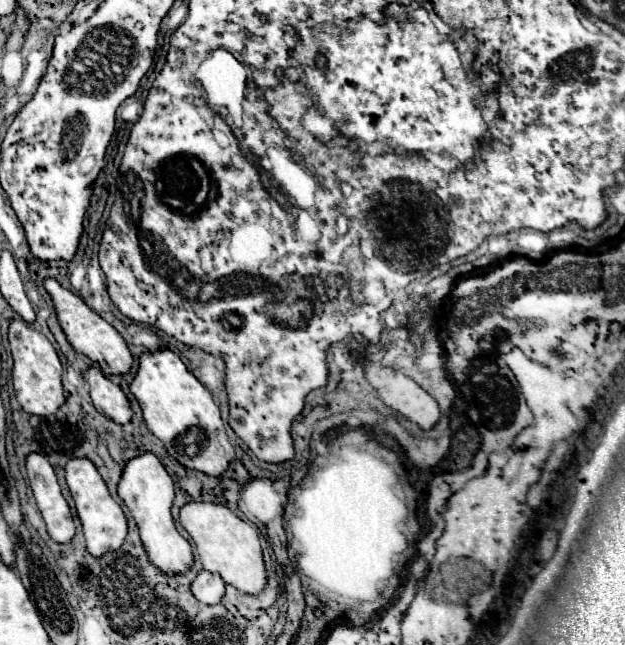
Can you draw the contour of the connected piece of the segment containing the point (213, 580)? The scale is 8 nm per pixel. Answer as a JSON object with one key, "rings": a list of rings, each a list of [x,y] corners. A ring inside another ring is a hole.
{"rings":[[[207,570],[199,572],[191,584],[191,592],[201,604],[217,604],[225,594],[225,582],[219,574],[211,574]]]}

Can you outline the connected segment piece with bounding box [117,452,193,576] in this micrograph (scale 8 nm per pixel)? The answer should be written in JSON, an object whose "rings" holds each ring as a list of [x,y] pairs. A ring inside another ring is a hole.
{"rings":[[[145,452],[143,456],[129,460],[123,470],[121,482],[117,486],[117,494],[137,522],[139,538],[151,564],[155,564],[155,568],[159,568],[163,576],[177,576],[187,572],[193,566],[193,550],[191,550],[191,544],[175,528],[175,522],[171,516],[175,484],[171,476],[167,474],[165,466],[161,464],[161,460],[151,452]]]}

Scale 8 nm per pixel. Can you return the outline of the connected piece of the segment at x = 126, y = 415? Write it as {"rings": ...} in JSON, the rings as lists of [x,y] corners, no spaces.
{"rings":[[[91,366],[87,370],[87,382],[93,406],[97,408],[99,414],[115,420],[117,424],[127,424],[131,420],[131,408],[127,396],[121,392],[117,384],[113,384],[109,378],[103,376],[101,368]]]}

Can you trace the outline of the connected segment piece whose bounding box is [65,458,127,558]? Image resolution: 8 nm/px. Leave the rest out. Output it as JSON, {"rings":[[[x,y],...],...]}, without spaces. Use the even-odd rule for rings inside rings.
{"rings":[[[73,458],[65,466],[65,478],[67,478],[67,486],[71,490],[71,496],[75,500],[77,516],[79,516],[81,526],[83,526],[87,552],[91,556],[99,558],[107,552],[117,550],[123,544],[125,534],[127,534],[127,518],[123,514],[121,506],[109,496],[107,486],[105,486],[103,478],[99,476],[95,464],[87,458]]]}

